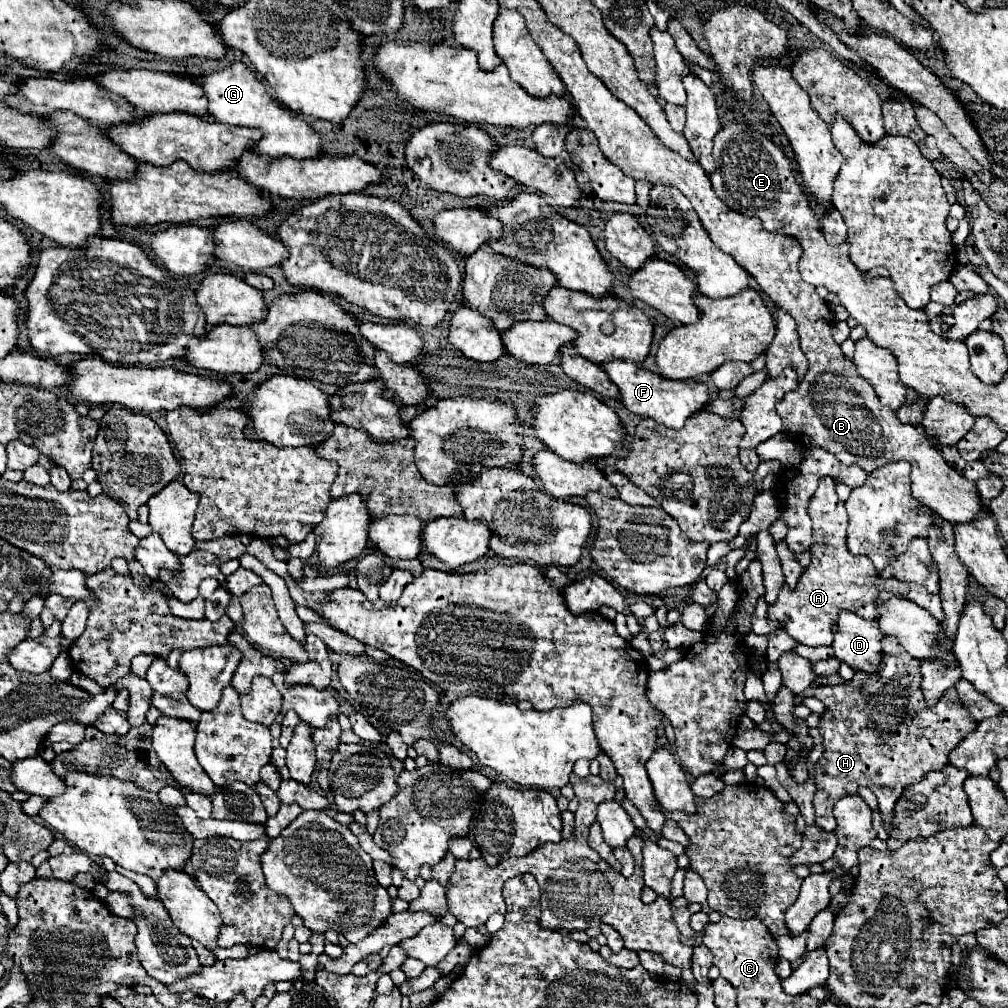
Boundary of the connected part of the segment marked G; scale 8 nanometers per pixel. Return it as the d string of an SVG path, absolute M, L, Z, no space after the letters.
M234 64L220 72L212 72L196 78L196 82L204 88L210 102L210 116L222 124L236 124L248 128L260 128L264 138L254 146L256 152L270 158L314 158L322 154L320 134L304 122L300 116L292 114L288 108L276 104L266 90L266 86L242 64Z

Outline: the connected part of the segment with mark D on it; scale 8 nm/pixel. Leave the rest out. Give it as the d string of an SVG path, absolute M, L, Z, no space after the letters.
M842 612L838 616L832 648L836 658L852 670L876 674L882 664L882 638L884 634L880 632L878 622L864 620L852 612Z

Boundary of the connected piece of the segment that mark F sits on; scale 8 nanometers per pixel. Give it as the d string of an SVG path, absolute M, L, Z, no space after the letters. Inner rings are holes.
M612 360L612 362L602 364L602 368L608 372L612 382L618 386L620 400L632 414L654 418L658 424L664 424L666 428L674 428L674 430L682 428L686 418L694 416L694 412L704 410L704 406L710 402L710 392L704 382L668 380L628 360Z

